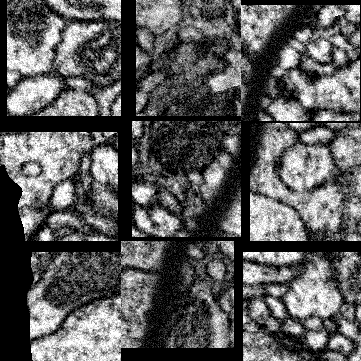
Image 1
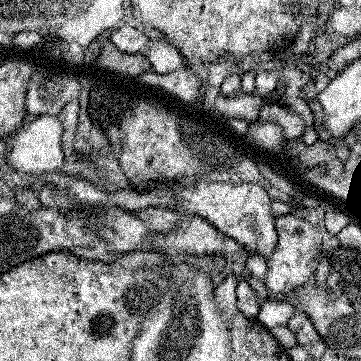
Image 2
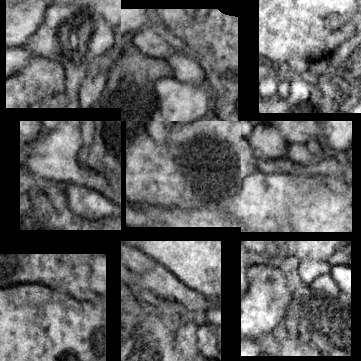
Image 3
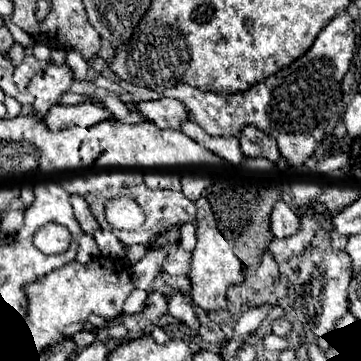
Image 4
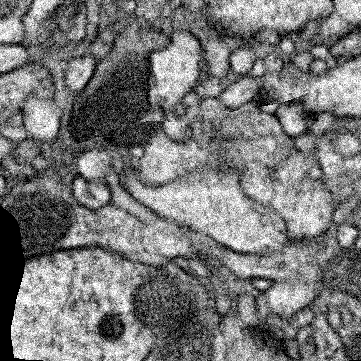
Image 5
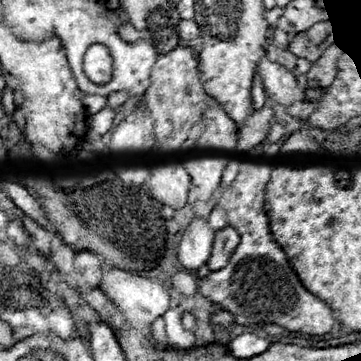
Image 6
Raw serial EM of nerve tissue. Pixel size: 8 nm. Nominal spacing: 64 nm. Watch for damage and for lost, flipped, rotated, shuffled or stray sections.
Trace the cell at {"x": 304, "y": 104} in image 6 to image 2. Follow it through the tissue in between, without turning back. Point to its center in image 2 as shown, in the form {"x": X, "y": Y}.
{"x": 247, "y": 301}

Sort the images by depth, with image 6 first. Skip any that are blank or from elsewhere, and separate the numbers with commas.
6, 4, 5, 1, 3, 2

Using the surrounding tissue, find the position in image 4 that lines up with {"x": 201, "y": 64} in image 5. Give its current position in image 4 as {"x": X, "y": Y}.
{"x": 191, "y": 284}

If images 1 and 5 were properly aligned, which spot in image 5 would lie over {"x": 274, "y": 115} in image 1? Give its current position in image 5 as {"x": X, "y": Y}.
{"x": 280, "y": 117}

